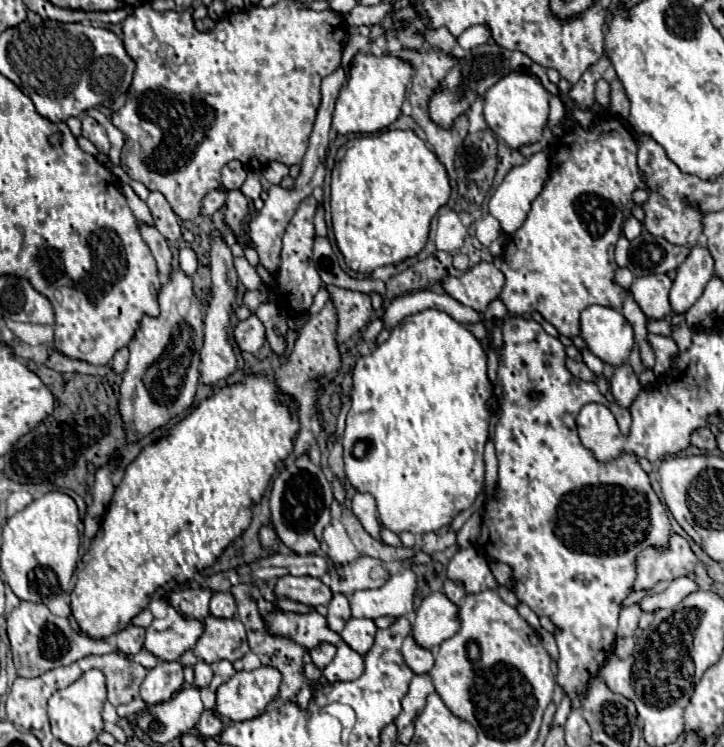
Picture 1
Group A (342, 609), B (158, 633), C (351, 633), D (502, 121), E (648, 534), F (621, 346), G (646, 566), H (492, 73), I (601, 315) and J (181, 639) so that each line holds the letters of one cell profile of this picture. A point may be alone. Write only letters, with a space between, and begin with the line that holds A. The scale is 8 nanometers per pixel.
A
B J
C
D
E
F I
G
H

